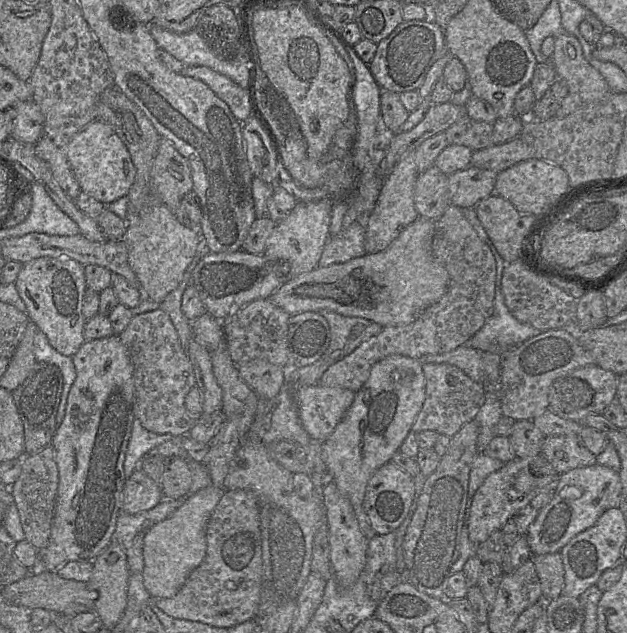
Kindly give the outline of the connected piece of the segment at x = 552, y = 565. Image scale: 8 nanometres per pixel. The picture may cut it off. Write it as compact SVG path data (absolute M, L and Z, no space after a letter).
M560 552L532 555L536 572L542 587L545 602L563 595L565 587L565 570Z

